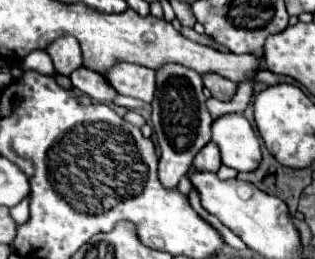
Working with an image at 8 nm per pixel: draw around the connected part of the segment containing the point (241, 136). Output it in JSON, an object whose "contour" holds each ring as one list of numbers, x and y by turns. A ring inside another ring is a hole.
{"contour":[[240,114,218,118,212,124,212,142,218,144,224,166,238,172,254,172,262,162,258,136]]}

